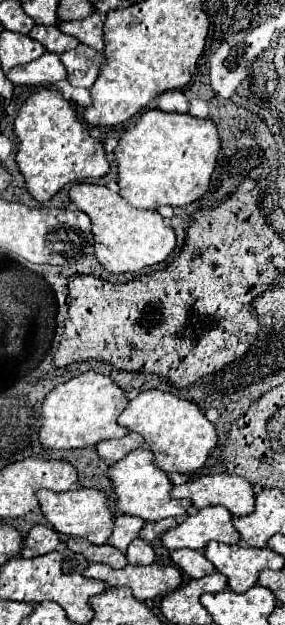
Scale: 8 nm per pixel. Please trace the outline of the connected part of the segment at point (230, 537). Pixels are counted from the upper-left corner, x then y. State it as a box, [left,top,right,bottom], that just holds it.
[162,506,240,550]

